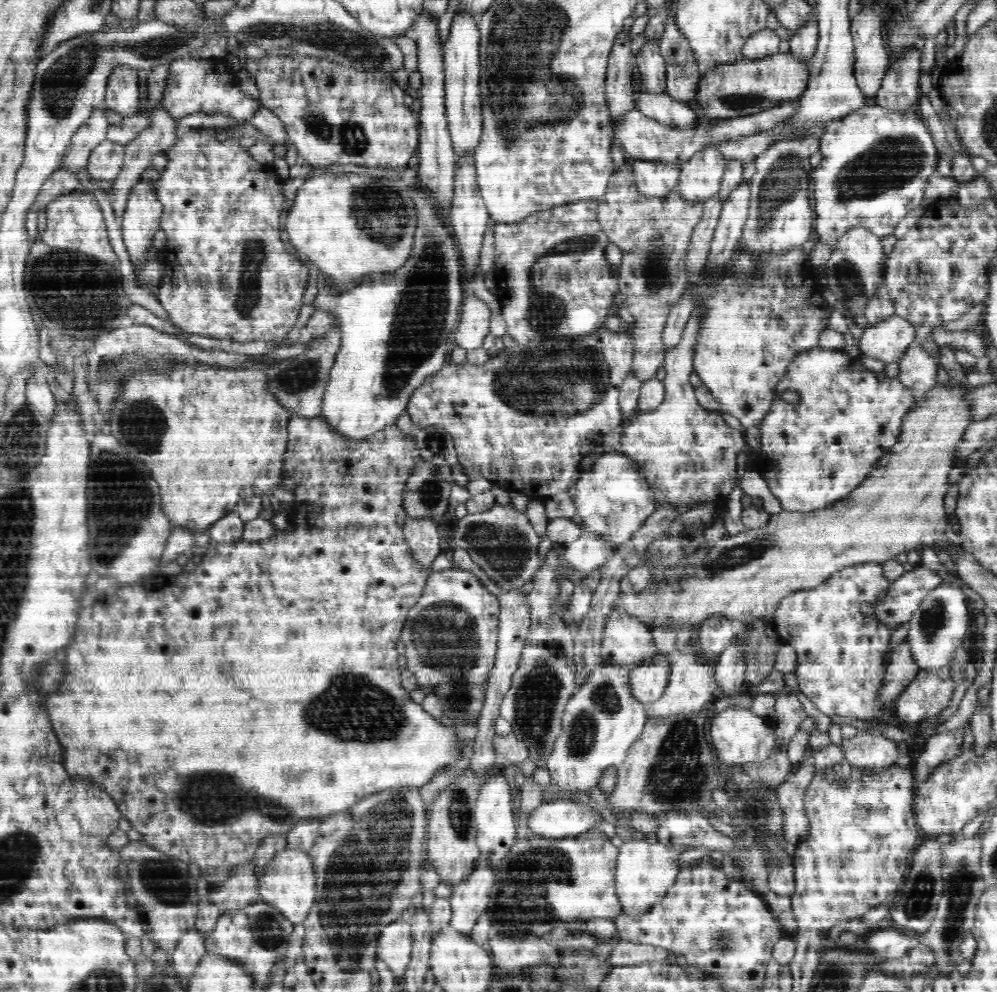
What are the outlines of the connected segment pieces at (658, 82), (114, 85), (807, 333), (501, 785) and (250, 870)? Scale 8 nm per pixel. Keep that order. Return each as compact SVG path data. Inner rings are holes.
M647 41L635 54L635 64L641 76L641 82L649 93L666 92L666 63L658 48L659 44Z
M130 67L113 68L108 78L105 102L110 110L115 110L123 117L138 112L140 92L138 91L138 69Z
M794 248L790 256L772 256L770 260L766 260L766 264L758 268L758 280L754 281L754 288L742 288L742 292L738 292L738 284L734 284L730 264L734 264L734 256L725 266L726 276L722 275L713 287L707 282L704 268L704 274L693 292L694 308L706 303L702 310L701 330L693 356L693 372L718 400L721 410L738 418L742 428L748 430L759 426L768 414L776 385L786 374L794 357L809 348L819 346L820 332L828 326L831 308L822 295L825 287L814 275L815 270L804 255L803 248Z
M499 770L496 771L496 776L486 779L485 784L481 787L476 799L474 814L477 822L477 845L480 849L480 856L494 868L506 858L516 834L520 832L519 827L514 823L510 784L506 778L502 777Z
M248 862L234 867L228 880L212 891L208 898L221 913L238 911L260 899L258 888L259 880L254 871L254 862Z

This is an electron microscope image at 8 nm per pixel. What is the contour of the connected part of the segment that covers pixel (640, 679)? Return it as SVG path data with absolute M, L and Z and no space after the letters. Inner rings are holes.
M658 654L631 673L631 692L645 706L658 700L669 684L670 667L667 654Z

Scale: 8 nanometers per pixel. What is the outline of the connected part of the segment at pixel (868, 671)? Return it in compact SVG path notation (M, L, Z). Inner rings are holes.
M866 562L864 564L855 564L854 566L848 566L842 568L842 570L833 572L832 575L829 576L828 579L826 579L826 582L823 582L821 585L818 585L817 587L811 588L811 589L802 589L793 593L790 593L788 596L785 596L784 599L781 600L780 603L778 603L778 608L776 611L774 611L773 614L773 620L772 620L772 625L775 627L776 630L776 637L778 638L778 642L780 645L788 645L790 646L795 652L796 655L798 655L798 666L796 666L796 670L794 670L794 674L796 675L796 678L798 679L798 685L799 685L799 690L804 693L812 702L814 702L814 706L822 713L825 714L826 716L832 718L834 721L845 721L846 718L852 717L854 719L858 719L861 721L868 721L868 720L884 720L885 716L888 716L890 718L891 716L891 709L889 711L885 711L885 706L882 701L880 701L879 691L880 688L883 686L884 680L885 680L885 675L886 675L886 668L889 666L889 662L886 662L885 656L887 654L888 648L890 648L890 638L892 638L892 632L894 632L894 629L887 627L886 625L883 625L882 623L878 622L878 619L876 619L876 615L874 615L875 607L876 607L876 602L878 602L878 598L883 596L883 593L886 592L886 590L890 588L890 581L884 576L884 571L882 570L882 565L881 563L874 563L874 562ZM864 602L868 602L868 604L872 604L874 607L874 611L870 614L865 614L862 612L862 604Z

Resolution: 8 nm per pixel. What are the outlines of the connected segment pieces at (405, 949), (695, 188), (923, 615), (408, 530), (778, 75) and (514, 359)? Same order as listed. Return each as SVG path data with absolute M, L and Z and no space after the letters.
M404 920L388 924L382 930L382 936L378 936L378 956L390 966L394 976L404 974L410 962L410 950L412 950L412 932L410 924Z
M707 146L681 166L677 191L688 204L704 204L720 192L726 159Z
M943 582L926 596L908 622L909 631L905 639L910 644L911 655L920 671L937 671L950 664L956 648L962 644L963 636L968 632L972 606L958 582Z
M431 518L408 519L403 533L414 562L422 567L430 567L436 556L443 552L438 537L438 521Z
M792 52L774 53L756 59L738 59L736 63L725 64L703 70L698 82L697 103L694 108L706 118L731 119L738 116L758 114L776 107L779 103L793 102L802 96L809 79L808 62Z
M602 326L588 335L570 337L570 340L554 338L554 340L544 340L544 342L532 342L527 345L514 344L513 347L504 347L494 351L498 354L490 354L490 358L481 365L470 364L467 360L461 364L446 363L440 370L434 372L424 384L421 384L409 398L406 412L412 420L411 435L413 436L415 432L422 430L422 428L428 428L428 426L442 426L453 438L457 460L470 478L487 478L490 482L494 482L494 485L505 488L509 493L511 491L521 492L531 499L536 499L536 496L546 499L556 496L556 494L565 494L568 491L568 486L576 483L579 479L578 465L580 459L588 456L596 446L603 445L602 438L604 435L614 428L618 428L625 421L622 416L622 409L620 409L619 392L622 381L631 371L633 344L633 337L627 328L618 332L611 332Z

